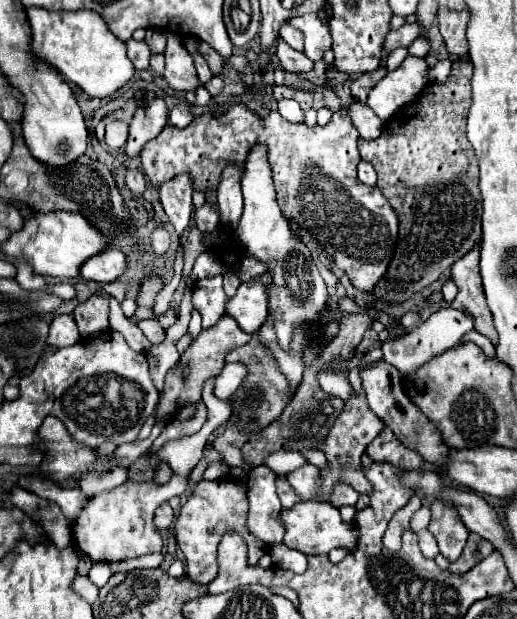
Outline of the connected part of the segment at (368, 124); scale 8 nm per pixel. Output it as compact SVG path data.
M354 100L348 106L348 116L350 116L354 128L358 130L358 134L362 138L372 140L372 138L380 136L380 132L382 132L382 120L366 104L360 104L360 102Z

